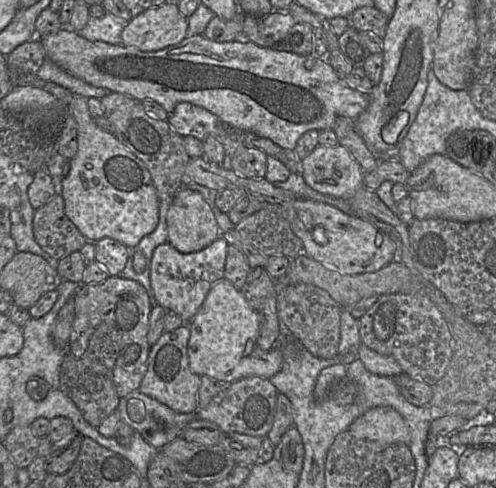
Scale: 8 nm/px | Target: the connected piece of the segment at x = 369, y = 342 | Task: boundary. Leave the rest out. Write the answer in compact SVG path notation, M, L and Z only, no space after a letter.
M425 293L384 294L359 319L360 340L375 352L394 358L404 373L434 387L452 359L452 334L441 312Z

